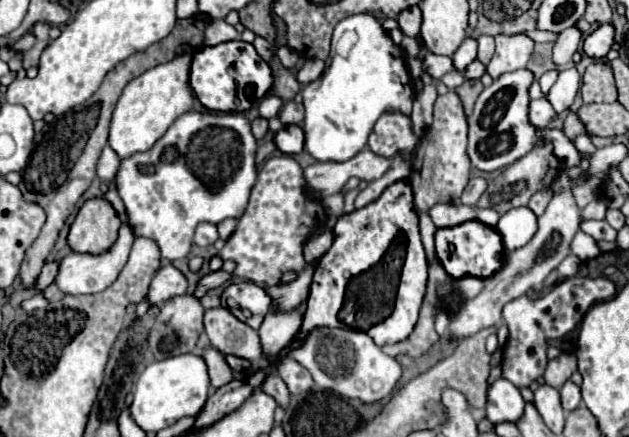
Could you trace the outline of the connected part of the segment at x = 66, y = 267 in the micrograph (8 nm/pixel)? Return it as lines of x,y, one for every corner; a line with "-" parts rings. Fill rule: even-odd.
127,224
121,226
119,230
119,238
117,242
111,246
111,250
103,252
103,254
79,254
79,252
71,252
67,254
61,262
59,262
59,272
55,276
55,284
63,294
95,294
105,290
111,282
117,280
121,268
127,262
127,256
131,252
131,244
133,244
133,232

